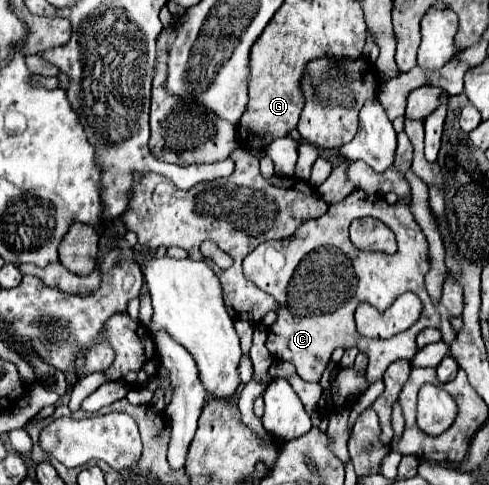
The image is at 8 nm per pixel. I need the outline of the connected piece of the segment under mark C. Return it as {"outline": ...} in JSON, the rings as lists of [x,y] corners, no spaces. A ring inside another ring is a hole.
{"outline":[[[355,190],[341,202],[331,204],[327,214],[321,218],[305,220],[293,236],[259,244],[251,254],[245,256],[243,274],[249,282],[283,304],[279,310],[279,322],[275,322],[267,332],[269,352],[275,358],[293,362],[297,374],[305,382],[319,382],[335,348],[357,346],[369,358],[365,375],[371,385],[375,380],[383,378],[383,372],[391,362],[399,358],[413,358],[415,338],[423,328],[439,328],[443,340],[451,344],[455,330],[451,328],[449,318],[461,316],[461,286],[453,278],[447,278],[441,302],[431,304],[423,282],[429,270],[427,254],[429,244],[413,220],[409,206],[401,202],[391,206],[381,194],[367,194],[363,190]],[[361,216],[373,216],[395,232],[399,248],[393,256],[385,256],[381,252],[359,252],[355,246],[351,246],[349,224]],[[403,292],[413,292],[423,302],[423,312],[409,330],[399,332],[387,340],[365,338],[357,332],[353,314],[361,302],[367,302],[371,306],[391,306]]]}

